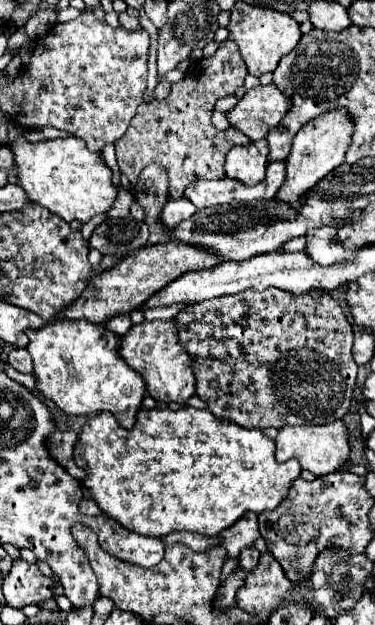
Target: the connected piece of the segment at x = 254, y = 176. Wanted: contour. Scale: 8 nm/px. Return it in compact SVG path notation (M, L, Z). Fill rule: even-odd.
M266 139L232 147L224 163L226 175L242 183L260 183L266 175L266 163L268 163L266 151L268 151Z

